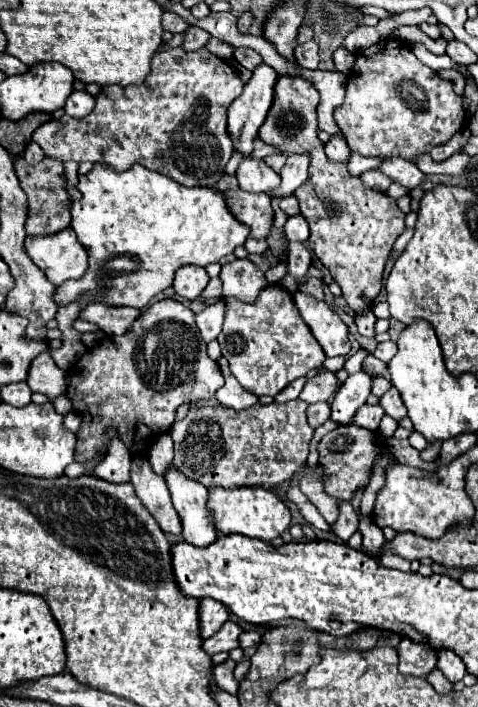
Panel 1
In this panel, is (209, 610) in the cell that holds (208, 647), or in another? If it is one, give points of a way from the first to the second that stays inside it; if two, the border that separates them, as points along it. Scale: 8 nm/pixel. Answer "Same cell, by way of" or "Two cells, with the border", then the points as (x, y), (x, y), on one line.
Two cells, with the border (203, 639), (215, 635), (215, 633), (217, 633), (217, 631), (219, 631), (219, 629), (221, 629), (221, 627), (223, 627), (223, 625), (230, 618)

